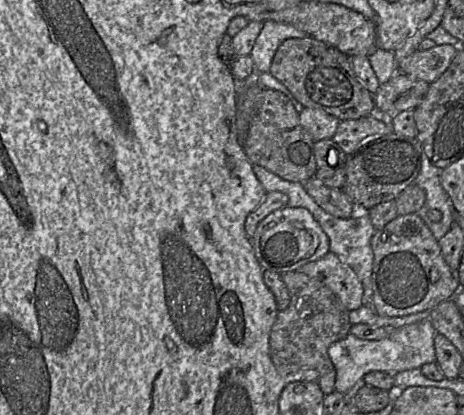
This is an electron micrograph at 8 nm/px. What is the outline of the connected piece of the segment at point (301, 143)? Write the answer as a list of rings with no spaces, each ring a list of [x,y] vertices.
[[[263,89],[261,104],[250,123],[243,148],[252,164],[260,165],[284,180],[302,183],[314,178],[318,168],[315,141],[300,124],[300,110],[292,97],[290,99],[280,91]]]

